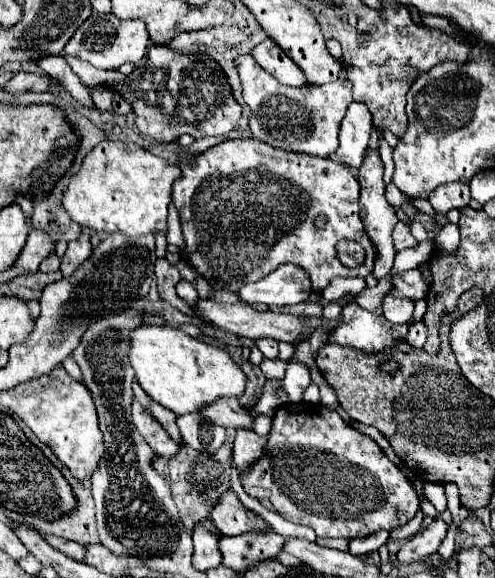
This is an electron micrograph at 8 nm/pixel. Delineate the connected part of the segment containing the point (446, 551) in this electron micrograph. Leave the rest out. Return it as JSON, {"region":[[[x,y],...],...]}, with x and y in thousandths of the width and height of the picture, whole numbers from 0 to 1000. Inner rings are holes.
{"region":[[[915,901],[915,905],[907,908],[907,929],[899,929],[899,939],[891,939],[887,960],[891,960],[895,967],[911,967],[911,964],[915,964],[915,957],[919,957],[919,929],[923,929],[919,905],[923,905],[923,901]]]}

